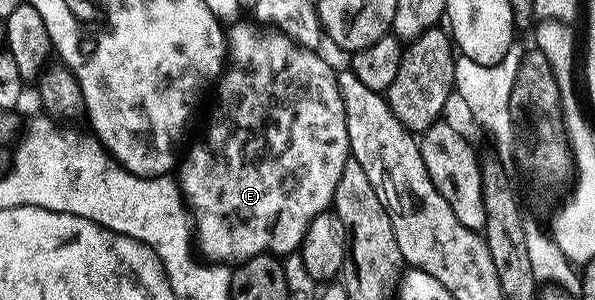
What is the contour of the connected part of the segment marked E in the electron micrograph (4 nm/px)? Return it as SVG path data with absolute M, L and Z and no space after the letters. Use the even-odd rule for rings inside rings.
M232 22L225 31L225 66L217 80L219 93L217 100L225 103L227 115L213 116L211 118L217 121L221 127L221 143L217 143L217 167L211 159L206 163L201 161L193 162L189 167L189 181L193 179L193 187L189 189L191 195L190 201L185 205L193 205L193 210L189 212L193 220L193 235L197 240L197 251L204 260L210 261L215 265L238 265L254 255L269 254L276 257L286 257L292 253L298 252L299 244L303 242L303 235L309 229L309 225L320 213L328 210L332 206L335 198L337 183L341 181L341 173L345 169L349 158L349 140L347 137L347 122L345 121L345 109L343 108L343 98L339 92L339 81L336 72L331 72L331 67L315 51L310 51L307 47L302 47L299 41L292 38L291 35L284 33L282 30L270 31L267 27L258 27L255 23L237 23Z

